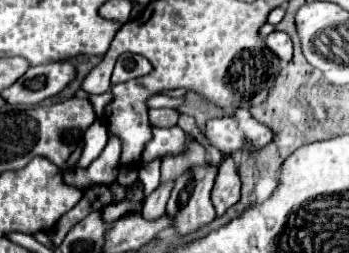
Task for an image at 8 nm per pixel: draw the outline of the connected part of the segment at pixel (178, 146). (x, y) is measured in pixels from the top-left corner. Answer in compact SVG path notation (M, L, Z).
M153 127L153 139L147 143L143 151L143 161L141 165L147 165L155 157L165 157L165 155L177 155L185 149L187 143L187 133L181 127L169 127L169 129L157 129Z

